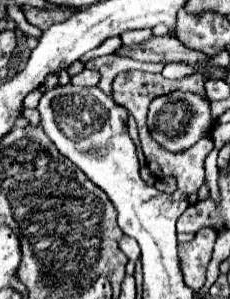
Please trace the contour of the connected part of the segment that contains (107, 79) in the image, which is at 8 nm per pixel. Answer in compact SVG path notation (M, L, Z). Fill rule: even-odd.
M109 54L109 56L99 56L99 58L87 60L85 68L103 70L103 92L111 94L111 82L117 76L117 72L123 72L123 70L145 70L145 64L143 62L135 62L131 58L121 58L121 56Z

